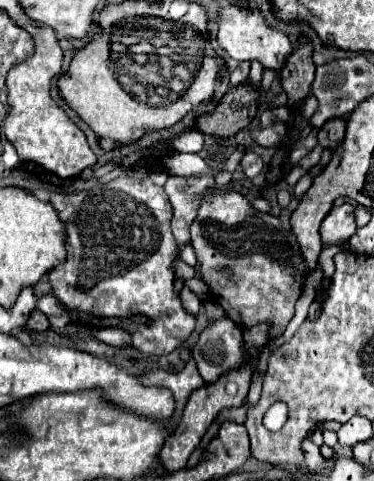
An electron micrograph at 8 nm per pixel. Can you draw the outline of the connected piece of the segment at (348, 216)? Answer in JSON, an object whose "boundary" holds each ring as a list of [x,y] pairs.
{"boundary":[[[343,204],[339,208],[333,208],[331,214],[321,224],[321,242],[323,246],[331,246],[337,242],[345,242],[355,234],[355,216],[353,216],[353,206]]]}

